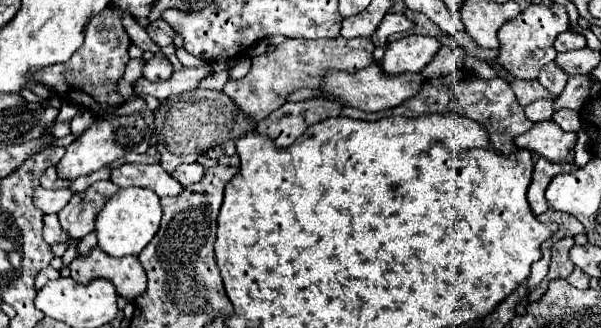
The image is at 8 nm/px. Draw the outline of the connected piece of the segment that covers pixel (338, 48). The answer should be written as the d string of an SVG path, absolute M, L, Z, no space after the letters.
M338 35L332 41L330 39L328 41L326 39L318 39L318 41L286 39L272 53L268 51L264 55L254 57L250 73L242 79L230 79L224 91L242 107L242 111L246 111L246 115L254 115L254 119L260 121L268 117L272 111L276 111L282 105L282 99L290 91L302 89L302 87L310 87L310 89L322 87L322 77L328 73L328 69L356 73L366 65L372 65L374 63L372 51L374 51L374 43L372 39L366 39L366 37L344 39Z

